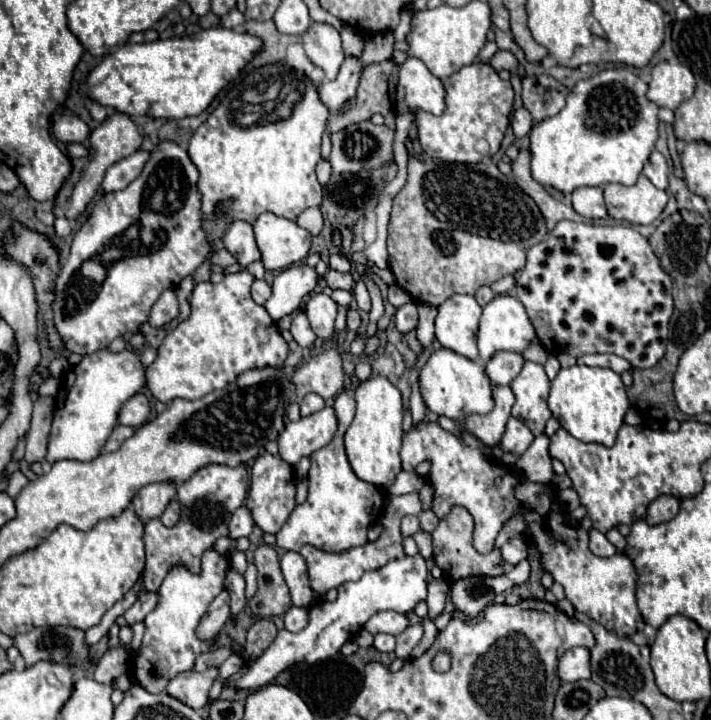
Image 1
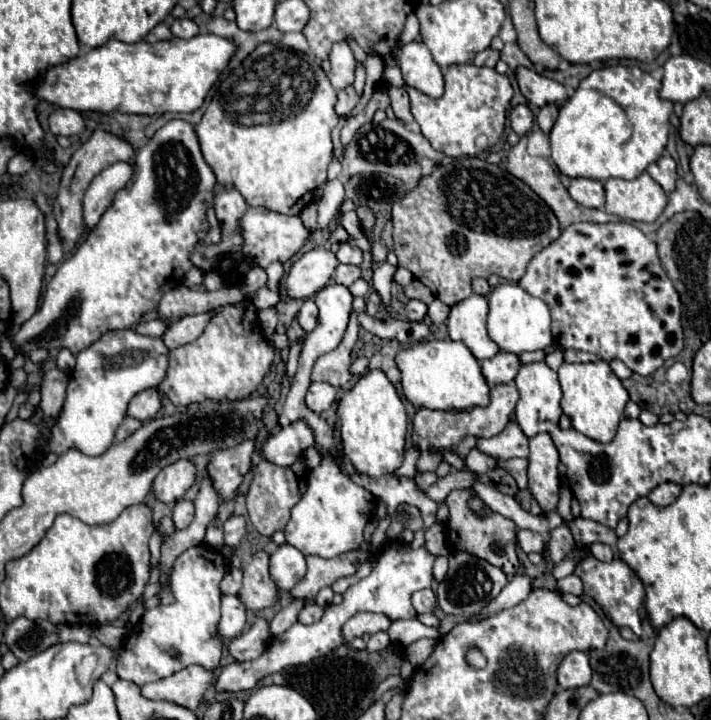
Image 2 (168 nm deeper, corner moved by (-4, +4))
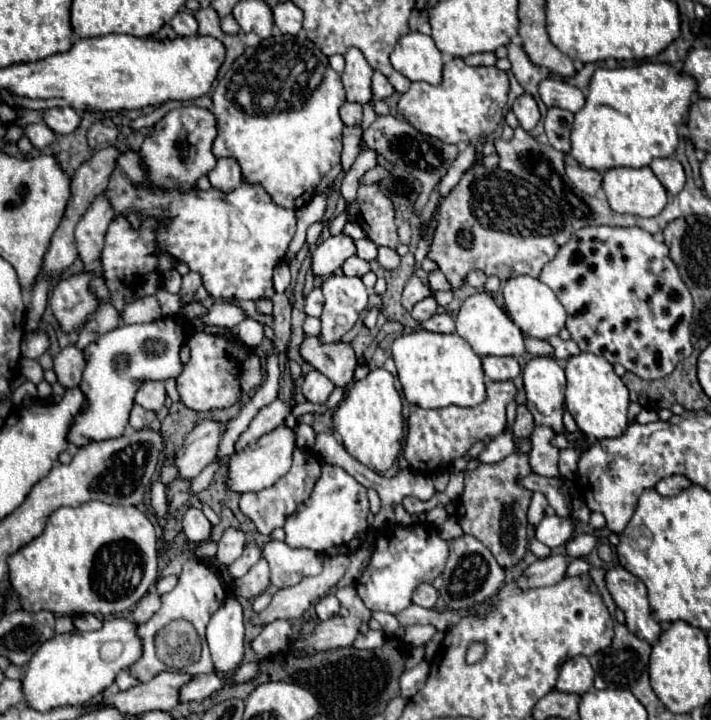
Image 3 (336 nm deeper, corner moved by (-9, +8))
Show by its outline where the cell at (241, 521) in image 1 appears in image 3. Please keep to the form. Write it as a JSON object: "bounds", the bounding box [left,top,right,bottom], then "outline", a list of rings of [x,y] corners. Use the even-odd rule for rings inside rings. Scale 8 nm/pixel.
{"bounds":[216,529,246,565],"outline":[[[226,529],[222,539],[218,541],[216,559],[224,565],[230,565],[242,555],[244,545],[246,545],[246,535],[240,529]]]}

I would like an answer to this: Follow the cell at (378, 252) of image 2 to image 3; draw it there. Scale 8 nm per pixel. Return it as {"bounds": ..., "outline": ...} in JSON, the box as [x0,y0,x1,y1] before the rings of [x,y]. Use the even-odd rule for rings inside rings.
{"bounds":[346,183,398,249],"outline":[[[378,183],[360,185],[356,199],[346,205],[352,223],[358,223],[364,233],[376,243],[396,249],[398,233],[394,223],[394,205],[382,193]]]}

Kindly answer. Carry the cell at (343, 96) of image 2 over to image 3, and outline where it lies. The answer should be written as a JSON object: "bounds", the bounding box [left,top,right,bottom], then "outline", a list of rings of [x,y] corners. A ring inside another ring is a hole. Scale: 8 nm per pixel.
{"bounds":[340,101,362,127],"outline":[[[346,101],[340,109],[340,117],[346,127],[358,127],[362,123],[362,105]]]}

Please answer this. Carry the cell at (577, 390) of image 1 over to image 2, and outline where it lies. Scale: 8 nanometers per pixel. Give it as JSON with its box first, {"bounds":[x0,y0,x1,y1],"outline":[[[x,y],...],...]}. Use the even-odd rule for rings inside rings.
{"bounds":[557,361,629,443],"outline":[[[597,361],[597,363],[563,363],[557,371],[559,383],[563,389],[561,397],[561,409],[563,413],[571,419],[573,429],[583,433],[585,437],[599,441],[599,443],[609,443],[615,437],[619,421],[625,417],[625,405],[629,401],[627,389],[621,385],[617,375],[611,371],[607,361]]]}

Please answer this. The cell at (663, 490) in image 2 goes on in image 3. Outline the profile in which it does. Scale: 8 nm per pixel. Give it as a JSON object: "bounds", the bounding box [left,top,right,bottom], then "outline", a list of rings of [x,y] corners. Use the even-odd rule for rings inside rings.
{"bounds":[656,475,692,497],"outline":[[[672,475],[672,477],[662,479],[662,481],[656,485],[656,491],[658,491],[660,495],[670,497],[670,495],[678,495],[682,489],[686,489],[686,487],[690,487],[690,485],[692,485],[690,479],[686,479],[684,475]]]}

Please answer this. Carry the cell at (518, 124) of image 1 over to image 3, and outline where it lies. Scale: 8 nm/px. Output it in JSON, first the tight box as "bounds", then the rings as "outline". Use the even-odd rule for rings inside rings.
{"bounds":[512,93,540,131],"outline":[[[530,93],[520,95],[514,103],[512,103],[512,111],[520,121],[520,127],[524,131],[532,131],[536,127],[536,123],[540,121],[540,111],[538,111],[538,103],[534,101],[534,97]]]}

